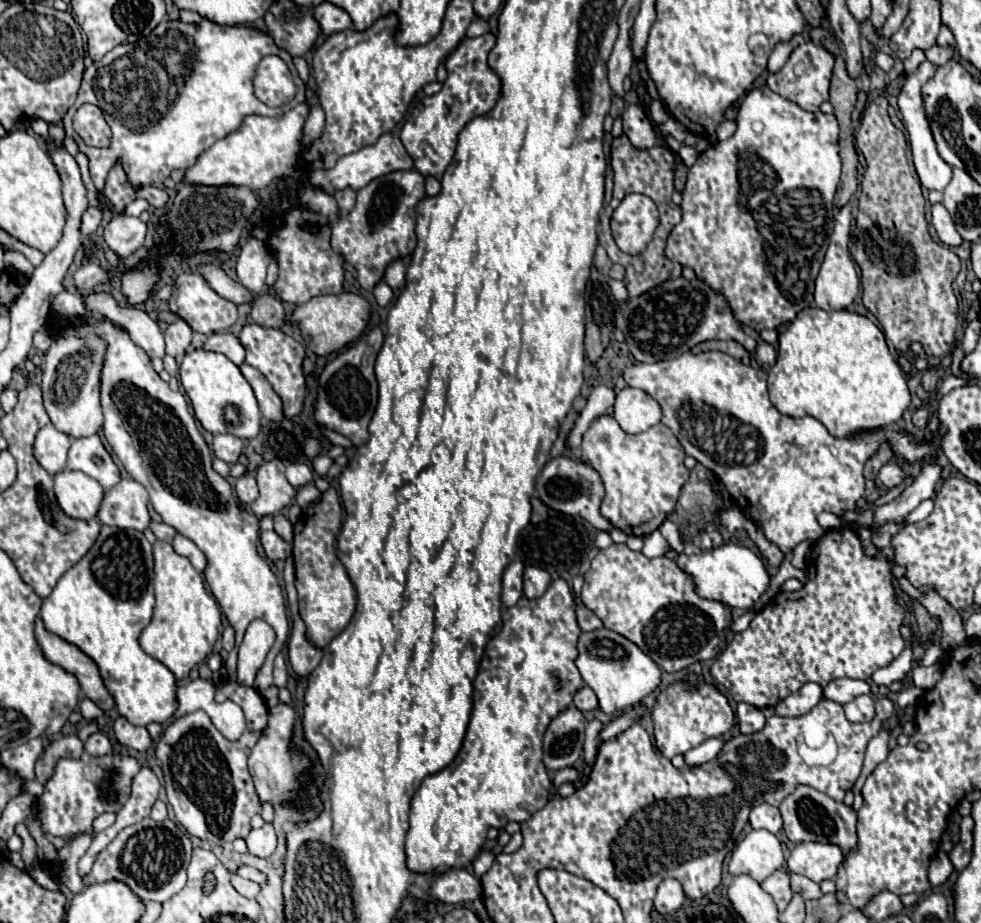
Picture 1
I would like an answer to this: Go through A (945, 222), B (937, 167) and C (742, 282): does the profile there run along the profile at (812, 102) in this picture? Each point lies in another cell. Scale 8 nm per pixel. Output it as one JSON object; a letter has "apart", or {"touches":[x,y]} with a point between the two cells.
{"A":"apart","B":"apart","C":{"touches":[790,100]}}

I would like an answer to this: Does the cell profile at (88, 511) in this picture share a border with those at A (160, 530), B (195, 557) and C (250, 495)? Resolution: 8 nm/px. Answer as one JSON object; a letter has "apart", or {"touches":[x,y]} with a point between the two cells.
{"A":"apart","B":"apart","C":"apart"}

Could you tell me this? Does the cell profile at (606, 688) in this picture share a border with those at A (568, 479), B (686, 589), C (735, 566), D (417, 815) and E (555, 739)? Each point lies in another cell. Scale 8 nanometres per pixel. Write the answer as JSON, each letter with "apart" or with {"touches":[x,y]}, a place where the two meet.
{"A":"apart","B":{"touches":[635,645]},"C":"apart","D":{"touches":[575,659]},"E":"apart"}

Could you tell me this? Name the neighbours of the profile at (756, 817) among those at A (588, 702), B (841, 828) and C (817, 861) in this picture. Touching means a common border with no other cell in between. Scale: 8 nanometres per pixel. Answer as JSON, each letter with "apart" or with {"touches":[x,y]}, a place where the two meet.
{"A":"apart","B":{"touches":[781,819]},"C":"apart"}

